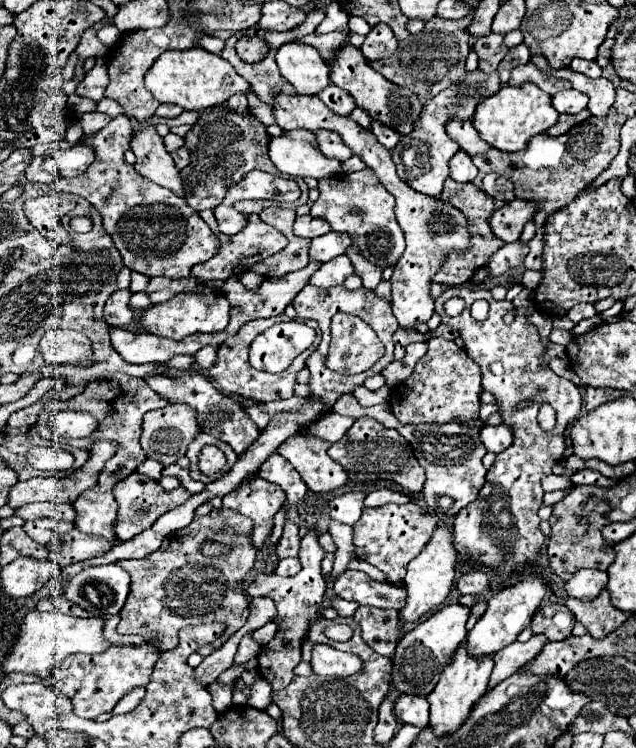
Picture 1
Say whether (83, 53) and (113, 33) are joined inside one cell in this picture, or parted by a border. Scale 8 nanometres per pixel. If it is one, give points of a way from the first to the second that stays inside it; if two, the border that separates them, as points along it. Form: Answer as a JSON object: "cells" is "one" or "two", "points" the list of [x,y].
{"cells":"two","points":[[110,48],[105,46],[101,42],[101,40],[97,38],[97,30],[99,30],[101,26],[105,26],[105,24],[113,24]]}

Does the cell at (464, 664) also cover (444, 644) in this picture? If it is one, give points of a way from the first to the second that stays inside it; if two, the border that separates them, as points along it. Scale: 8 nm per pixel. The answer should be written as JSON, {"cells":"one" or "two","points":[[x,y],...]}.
{"cells":"two","points":[[427,697],[435,689],[443,670],[453,661],[456,651],[466,643]]}

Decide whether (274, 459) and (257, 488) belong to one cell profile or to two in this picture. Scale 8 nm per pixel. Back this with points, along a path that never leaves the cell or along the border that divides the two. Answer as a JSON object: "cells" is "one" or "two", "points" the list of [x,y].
{"cells":"two","points":[[258,475],[261,478],[263,478],[263,480],[272,482],[273,484],[280,486],[285,491],[285,505]]}

